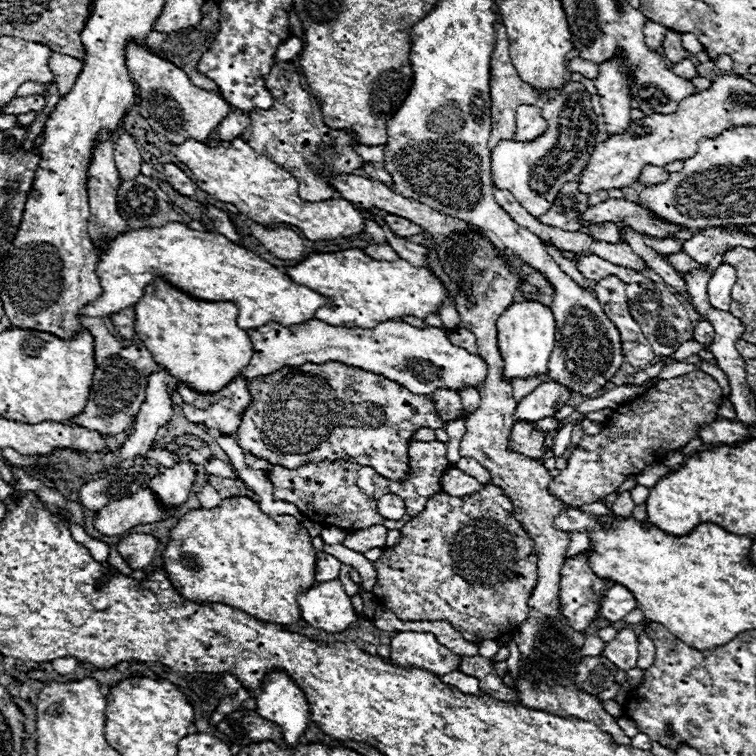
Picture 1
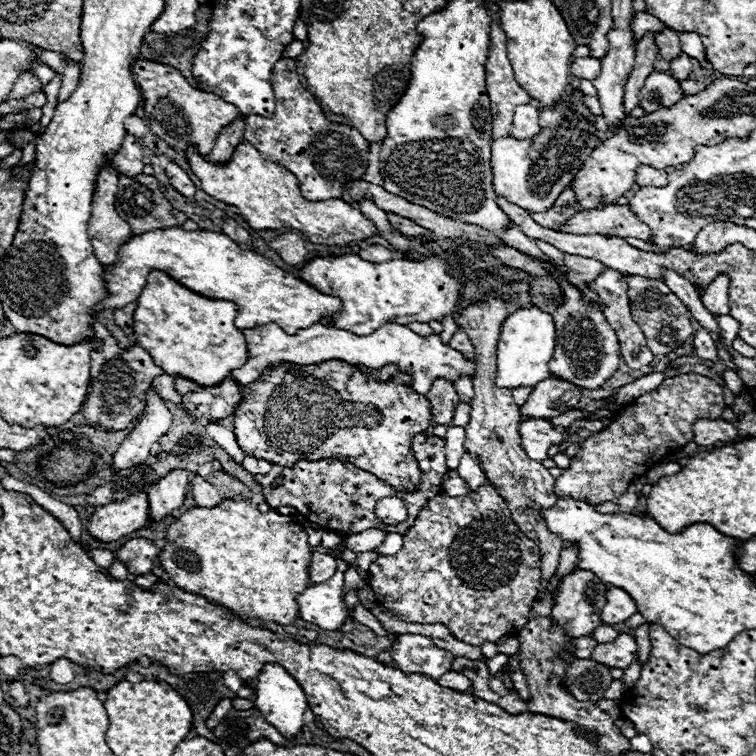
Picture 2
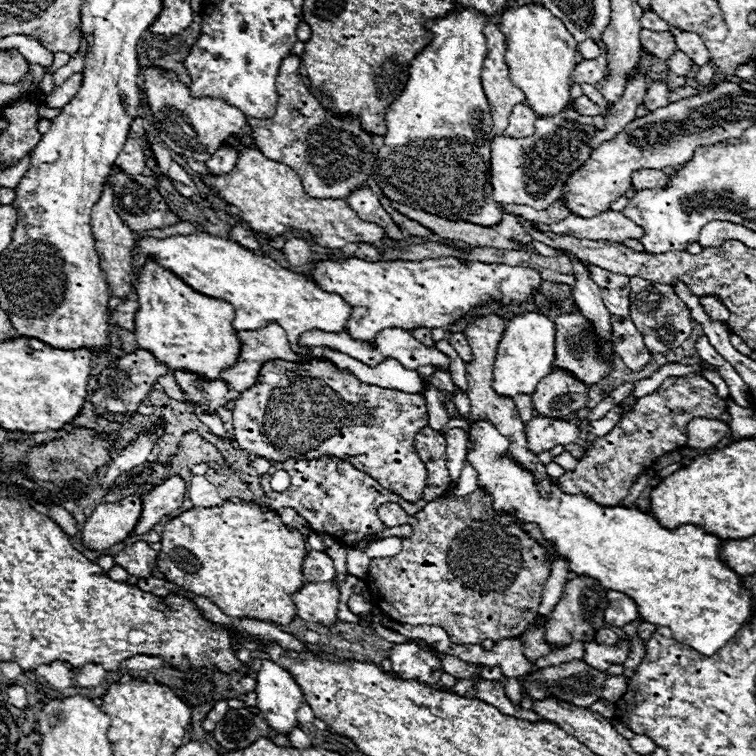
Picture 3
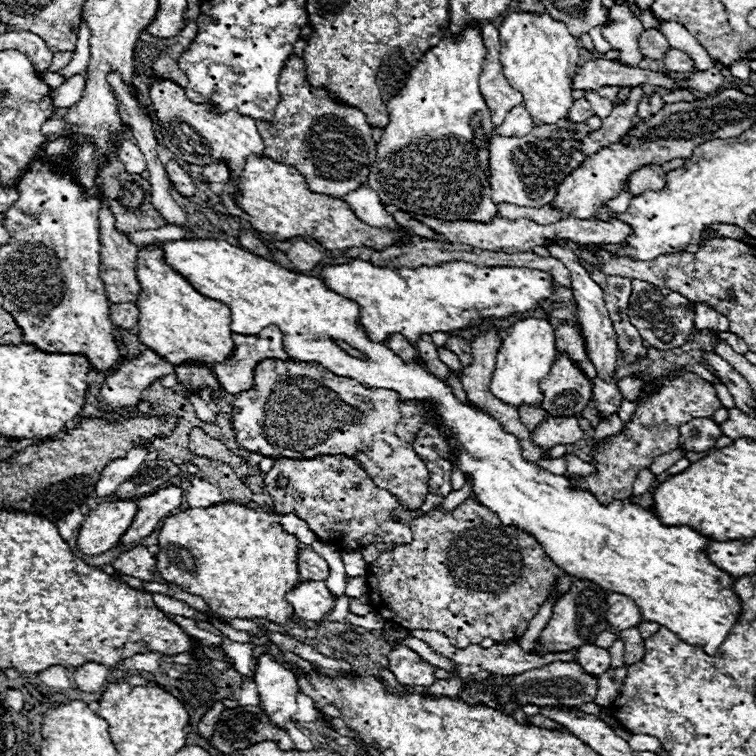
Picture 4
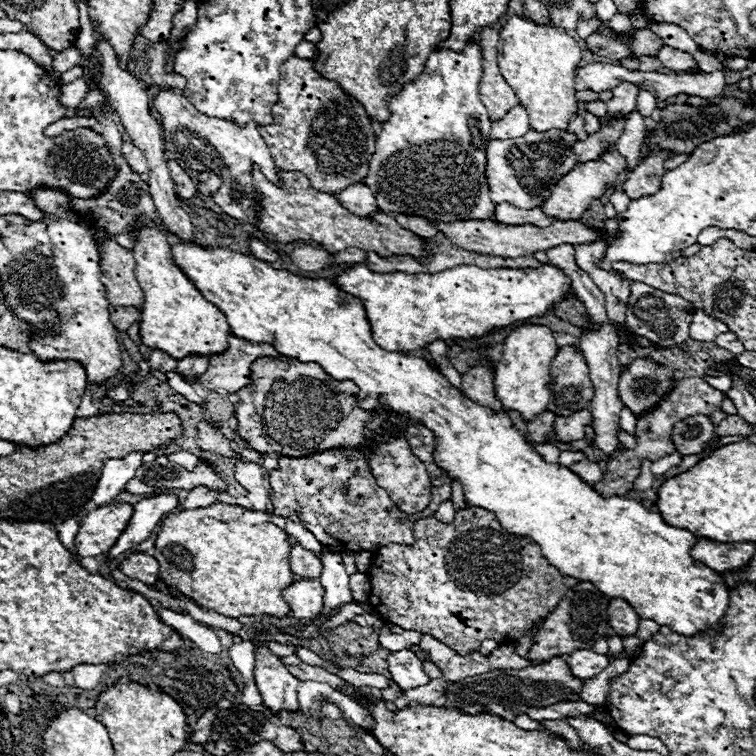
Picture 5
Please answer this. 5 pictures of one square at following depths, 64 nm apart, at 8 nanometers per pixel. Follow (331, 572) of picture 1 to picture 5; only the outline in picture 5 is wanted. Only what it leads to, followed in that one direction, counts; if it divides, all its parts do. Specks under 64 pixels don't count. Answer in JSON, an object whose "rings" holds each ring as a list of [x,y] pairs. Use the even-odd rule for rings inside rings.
{"rings":[[[298,542],[292,544],[292,554],[290,554],[290,556],[292,556],[292,558],[290,558],[290,560],[292,560],[292,572],[294,572],[296,576],[300,576],[300,578],[310,578],[310,580],[322,576],[322,570],[324,570],[322,560],[320,560],[314,552],[302,548]]]}

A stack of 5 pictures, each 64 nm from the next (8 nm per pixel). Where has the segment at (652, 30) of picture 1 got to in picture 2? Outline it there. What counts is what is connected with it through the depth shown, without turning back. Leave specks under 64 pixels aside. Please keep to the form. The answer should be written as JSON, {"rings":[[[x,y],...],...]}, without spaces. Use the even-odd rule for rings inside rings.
{"rings":[[[646,32],[644,38],[640,40],[640,46],[636,52],[636,64],[634,64],[634,70],[626,84],[626,96],[624,96],[626,114],[630,114],[632,108],[638,106],[638,90],[644,84],[644,78],[648,76],[648,72],[652,72],[652,66],[660,54],[656,48],[656,36],[658,36],[658,32]]]}

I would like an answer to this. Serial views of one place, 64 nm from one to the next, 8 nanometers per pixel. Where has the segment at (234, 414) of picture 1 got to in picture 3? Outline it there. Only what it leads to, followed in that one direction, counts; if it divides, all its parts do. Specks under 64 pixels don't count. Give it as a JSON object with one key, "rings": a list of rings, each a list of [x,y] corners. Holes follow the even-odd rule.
{"rings":[[[176,370],[174,376],[178,388],[184,392],[184,398],[202,412],[214,412],[216,408],[228,404],[230,386],[224,380],[202,380],[182,370]]]}

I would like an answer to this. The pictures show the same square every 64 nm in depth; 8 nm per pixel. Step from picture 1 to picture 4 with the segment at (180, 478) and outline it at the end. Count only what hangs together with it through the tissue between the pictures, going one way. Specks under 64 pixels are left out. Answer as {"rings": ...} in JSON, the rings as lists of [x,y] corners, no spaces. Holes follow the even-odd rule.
{"rings":[[[168,484],[166,488],[158,488],[154,494],[138,500],[138,514],[128,532],[122,536],[120,544],[132,544],[140,538],[146,538],[156,524],[168,516],[182,502],[182,488],[178,484]]]}

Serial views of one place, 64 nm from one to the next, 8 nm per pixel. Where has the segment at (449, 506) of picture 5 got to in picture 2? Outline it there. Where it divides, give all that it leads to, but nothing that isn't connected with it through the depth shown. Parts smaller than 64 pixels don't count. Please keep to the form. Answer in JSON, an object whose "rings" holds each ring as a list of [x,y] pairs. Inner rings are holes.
{"rings":[[[468,454],[462,456],[460,466],[458,466],[458,474],[460,474],[466,482],[470,482],[472,486],[474,486],[474,484],[478,484],[478,486],[486,484],[486,474],[484,474],[484,470],[480,468],[478,460],[472,458],[472,456],[468,456]]]}

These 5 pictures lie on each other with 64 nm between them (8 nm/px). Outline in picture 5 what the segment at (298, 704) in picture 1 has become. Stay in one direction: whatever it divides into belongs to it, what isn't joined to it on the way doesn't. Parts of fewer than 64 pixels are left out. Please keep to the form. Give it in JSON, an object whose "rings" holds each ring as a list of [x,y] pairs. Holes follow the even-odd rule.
{"rings":[[[256,644],[256,664],[254,664],[254,680],[262,694],[264,706],[276,716],[280,716],[282,710],[296,712],[298,700],[296,700],[296,686],[298,678],[292,676],[286,666],[274,656],[266,646]]]}

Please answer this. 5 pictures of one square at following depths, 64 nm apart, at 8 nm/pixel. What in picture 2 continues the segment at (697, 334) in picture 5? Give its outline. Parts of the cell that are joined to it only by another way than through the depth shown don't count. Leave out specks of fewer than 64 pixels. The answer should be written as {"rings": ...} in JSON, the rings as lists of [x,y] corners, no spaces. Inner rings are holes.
{"rings":[[[720,274],[702,294],[702,304],[708,308],[712,314],[728,314],[728,286],[730,286],[730,276]]]}

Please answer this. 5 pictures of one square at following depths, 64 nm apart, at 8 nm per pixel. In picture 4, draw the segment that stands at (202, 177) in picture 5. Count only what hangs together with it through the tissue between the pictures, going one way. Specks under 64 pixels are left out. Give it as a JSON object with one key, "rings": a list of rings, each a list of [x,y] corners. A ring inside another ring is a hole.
{"rings":[[[216,162],[210,166],[204,166],[204,180],[206,182],[224,184],[228,178],[230,178],[230,168],[226,162]]]}

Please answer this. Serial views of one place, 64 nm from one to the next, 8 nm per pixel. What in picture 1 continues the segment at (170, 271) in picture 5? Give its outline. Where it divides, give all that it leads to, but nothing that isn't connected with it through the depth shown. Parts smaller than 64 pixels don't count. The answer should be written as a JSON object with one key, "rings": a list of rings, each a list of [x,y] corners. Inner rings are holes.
{"rings":[[[156,278],[146,288],[142,300],[136,304],[136,334],[144,342],[144,346],[152,352],[156,364],[166,368],[182,384],[188,384],[192,386],[192,390],[202,394],[220,392],[240,374],[240,370],[252,358],[252,342],[248,334],[242,328],[238,328],[236,320],[238,320],[238,308],[234,304],[194,300],[184,292],[166,284],[162,278]]]}

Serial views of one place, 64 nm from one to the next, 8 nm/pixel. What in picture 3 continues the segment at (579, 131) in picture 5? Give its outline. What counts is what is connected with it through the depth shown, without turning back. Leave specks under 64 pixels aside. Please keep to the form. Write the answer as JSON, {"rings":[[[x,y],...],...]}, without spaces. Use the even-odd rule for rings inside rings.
{"rings":[[[580,96],[580,98],[576,98],[574,102],[576,102],[576,108],[578,108],[578,112],[580,112],[580,114],[594,116],[596,112],[600,112],[598,104],[596,104],[596,102],[592,102],[592,100],[590,100],[590,98],[586,98],[586,96]]]}

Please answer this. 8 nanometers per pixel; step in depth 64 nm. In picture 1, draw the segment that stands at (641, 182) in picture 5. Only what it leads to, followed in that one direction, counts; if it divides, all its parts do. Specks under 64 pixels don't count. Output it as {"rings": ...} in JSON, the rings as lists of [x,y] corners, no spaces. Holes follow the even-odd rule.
{"rings":[[[648,164],[642,168],[640,172],[640,178],[638,178],[642,184],[650,186],[650,184],[660,184],[660,182],[666,182],[668,180],[668,172],[660,166],[654,166],[654,164]]]}

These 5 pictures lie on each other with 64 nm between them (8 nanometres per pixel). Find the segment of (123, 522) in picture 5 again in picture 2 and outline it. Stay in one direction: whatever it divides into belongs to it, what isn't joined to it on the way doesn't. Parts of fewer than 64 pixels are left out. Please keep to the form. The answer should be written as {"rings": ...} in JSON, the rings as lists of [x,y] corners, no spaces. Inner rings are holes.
{"rings":[[[136,492],[120,502],[112,502],[94,510],[88,530],[102,542],[120,540],[122,536],[150,524],[150,508],[146,492]]]}

